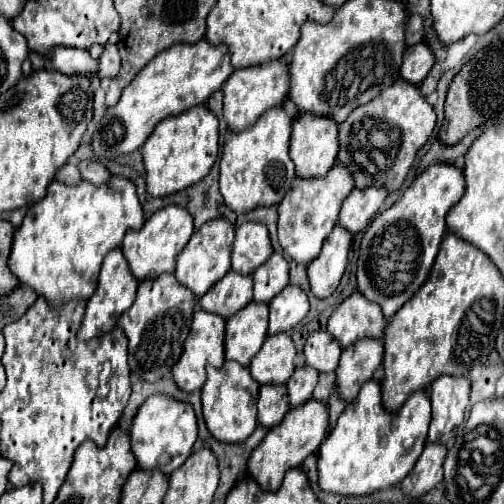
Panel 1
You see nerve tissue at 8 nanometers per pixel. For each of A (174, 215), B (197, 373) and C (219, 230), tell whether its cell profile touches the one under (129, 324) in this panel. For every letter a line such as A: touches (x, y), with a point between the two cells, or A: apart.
A: touches (156, 277)
B: touches (185, 339)
C: touches (184, 285)

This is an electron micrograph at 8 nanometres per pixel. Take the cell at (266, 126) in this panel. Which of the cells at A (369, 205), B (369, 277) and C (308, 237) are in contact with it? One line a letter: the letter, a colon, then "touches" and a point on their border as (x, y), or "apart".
A: apart
B: apart
C: touches (287, 191)

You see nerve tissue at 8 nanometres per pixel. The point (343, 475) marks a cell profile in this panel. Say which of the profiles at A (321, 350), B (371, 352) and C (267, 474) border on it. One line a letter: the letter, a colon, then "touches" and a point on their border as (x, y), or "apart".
A: apart
B: touches (359, 390)
C: touches (322, 441)

